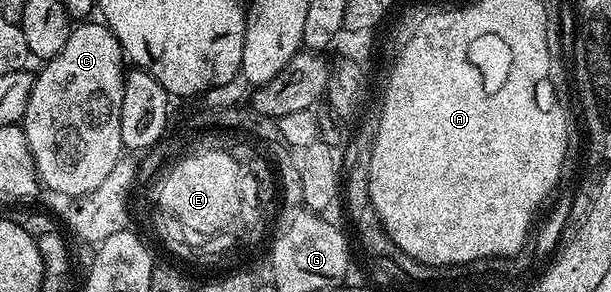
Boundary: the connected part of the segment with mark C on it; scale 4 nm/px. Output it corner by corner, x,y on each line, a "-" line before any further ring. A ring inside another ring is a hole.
82,20
71,29
64,48
45,63
42,71
34,74
32,92
28,96
26,111
20,123
26,147
34,157
39,183
45,189
58,192
75,200
93,192
108,177
109,165
98,166
98,158
114,160
123,153
120,140
120,100
124,100
124,80
127,71
122,70
124,51
122,45
106,23
101,20

